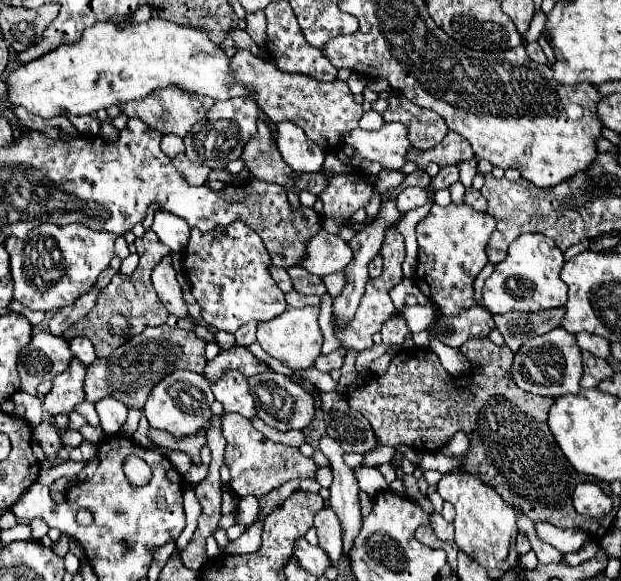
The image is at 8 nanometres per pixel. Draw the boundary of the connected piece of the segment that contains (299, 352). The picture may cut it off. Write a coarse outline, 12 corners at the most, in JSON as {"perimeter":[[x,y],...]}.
{"perimeter":[[288,307],[258,323],[258,343],[292,369],[322,347],[318,311]]}

